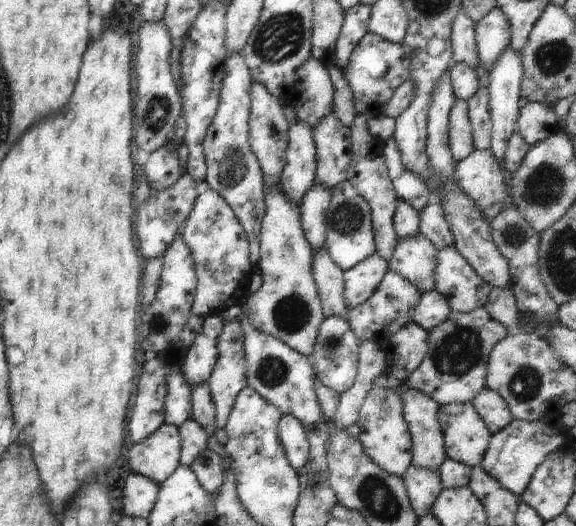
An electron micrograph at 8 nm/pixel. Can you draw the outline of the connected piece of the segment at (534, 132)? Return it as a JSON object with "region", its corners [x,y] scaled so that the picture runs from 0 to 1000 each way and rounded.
{"region":[[[918,192],[901,209],[896,251],[920,276],[934,274],[972,251],[969,221],[958,200]]]}

